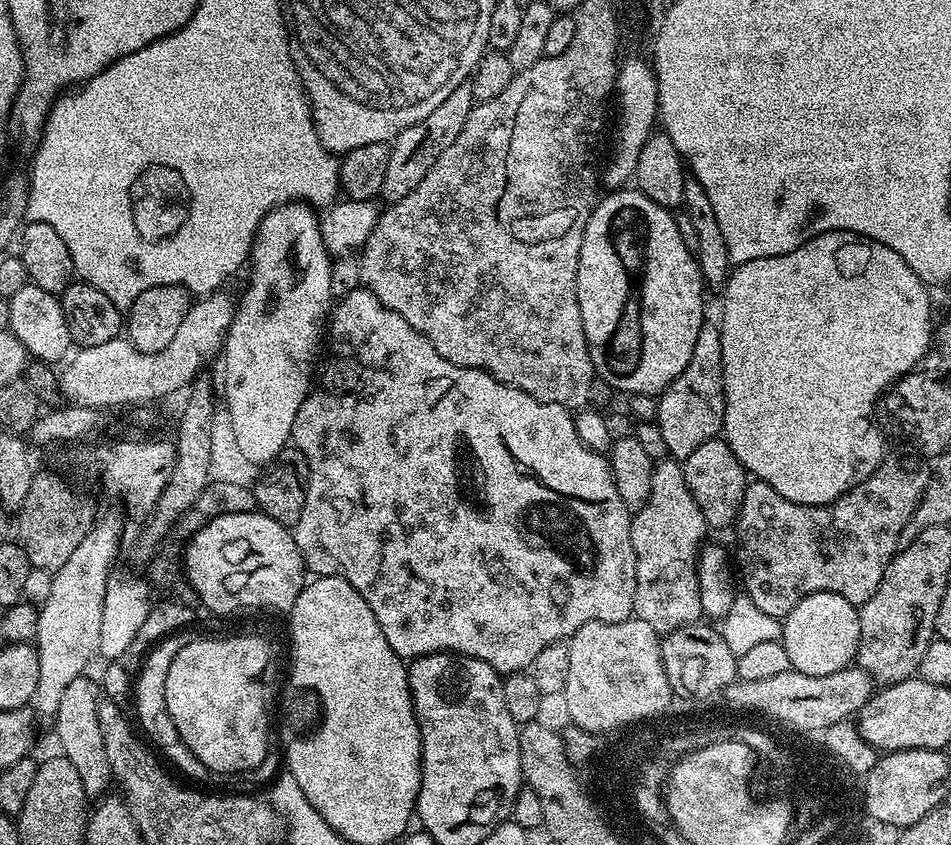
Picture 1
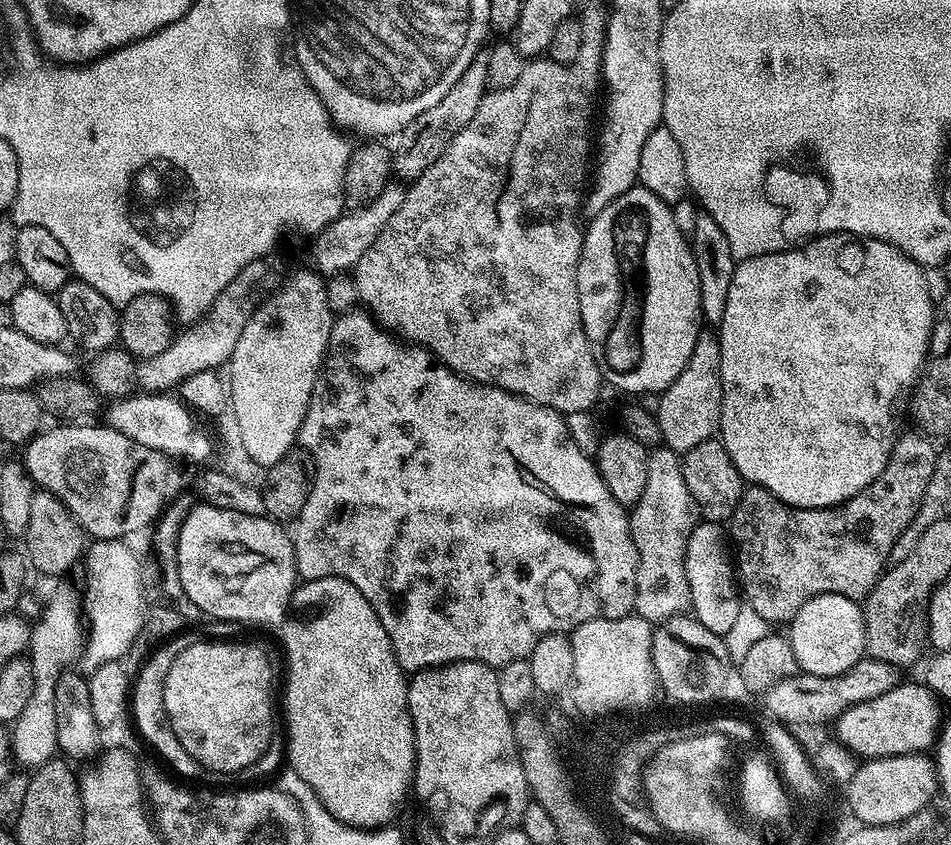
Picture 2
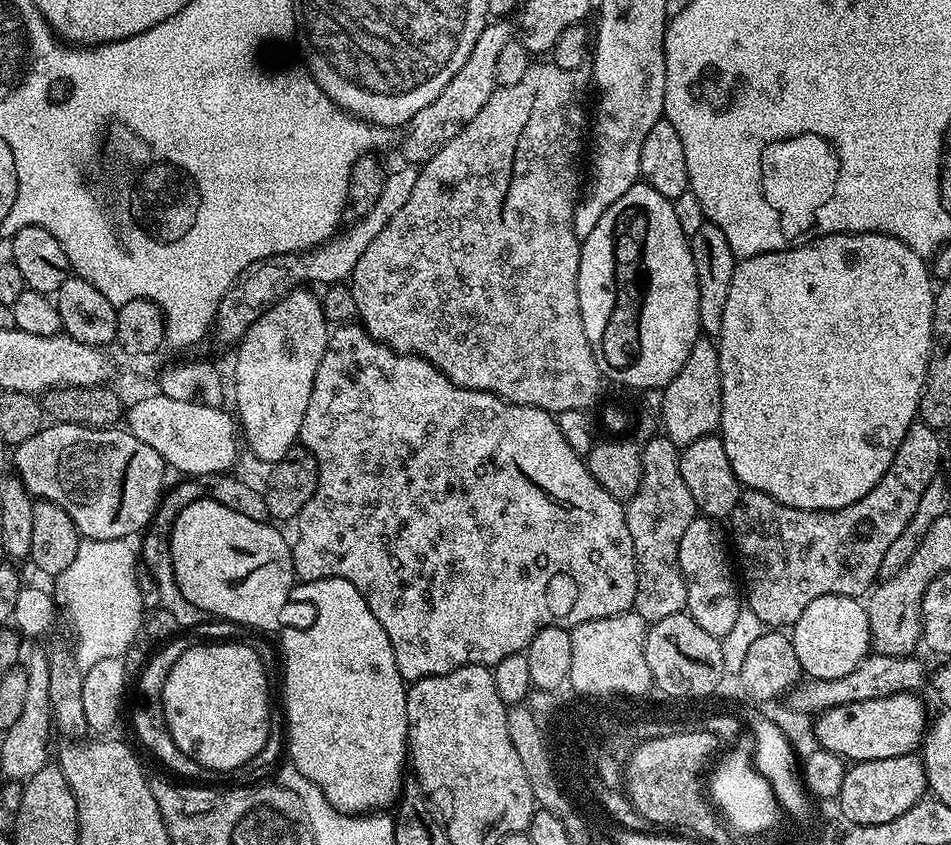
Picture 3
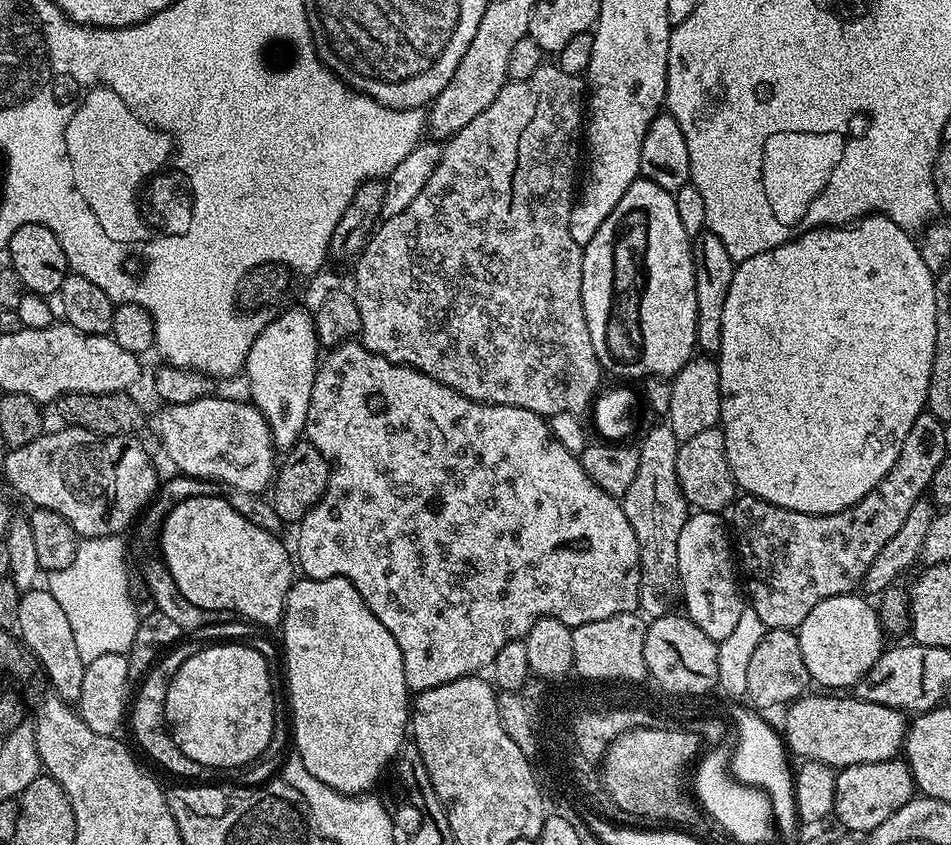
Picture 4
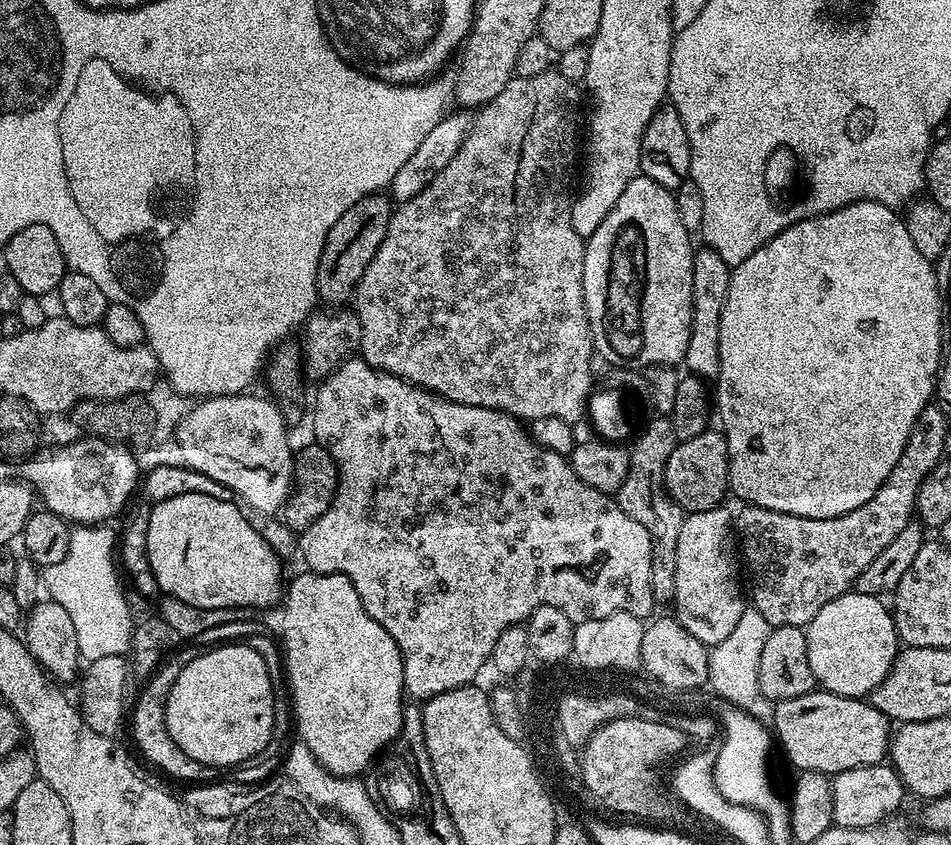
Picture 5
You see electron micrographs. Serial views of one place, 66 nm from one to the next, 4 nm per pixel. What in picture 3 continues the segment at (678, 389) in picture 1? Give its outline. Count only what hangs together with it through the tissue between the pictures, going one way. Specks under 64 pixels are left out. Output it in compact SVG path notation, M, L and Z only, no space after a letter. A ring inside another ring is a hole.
M712 338L694 342L694 350L682 362L682 370L662 389L664 401L658 413L663 435L677 446L698 442L698 438L713 435L719 429L722 414L722 374L720 349ZM708 339L708 340L707 340Z

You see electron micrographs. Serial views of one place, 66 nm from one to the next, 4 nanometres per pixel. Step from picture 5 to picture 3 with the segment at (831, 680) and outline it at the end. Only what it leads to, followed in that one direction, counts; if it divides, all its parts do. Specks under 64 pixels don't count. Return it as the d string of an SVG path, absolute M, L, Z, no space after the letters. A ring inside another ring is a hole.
M823 596L814 598L806 610L802 610L802 618L791 625L790 635L794 642L794 650L798 653L803 675L805 677L821 680L822 678L842 678L844 674L850 674L862 658L869 655L872 639L870 638L870 622L868 621L868 609L855 596Z

